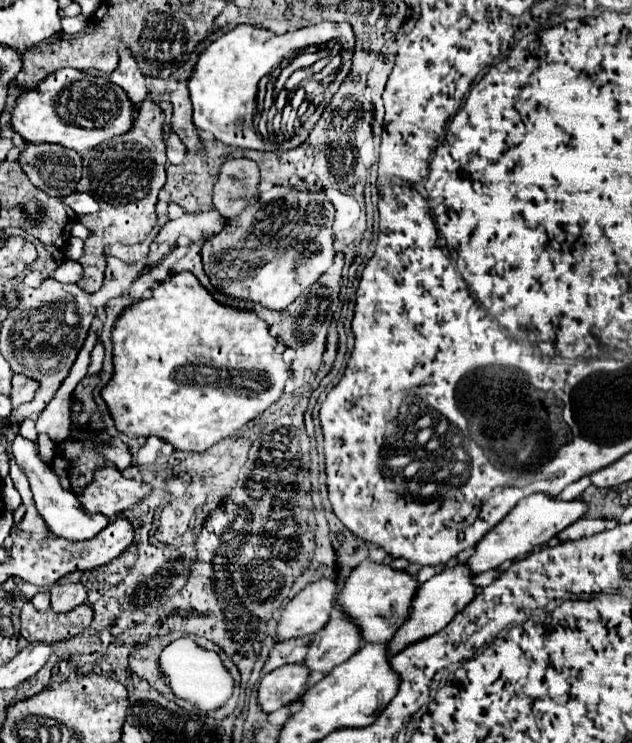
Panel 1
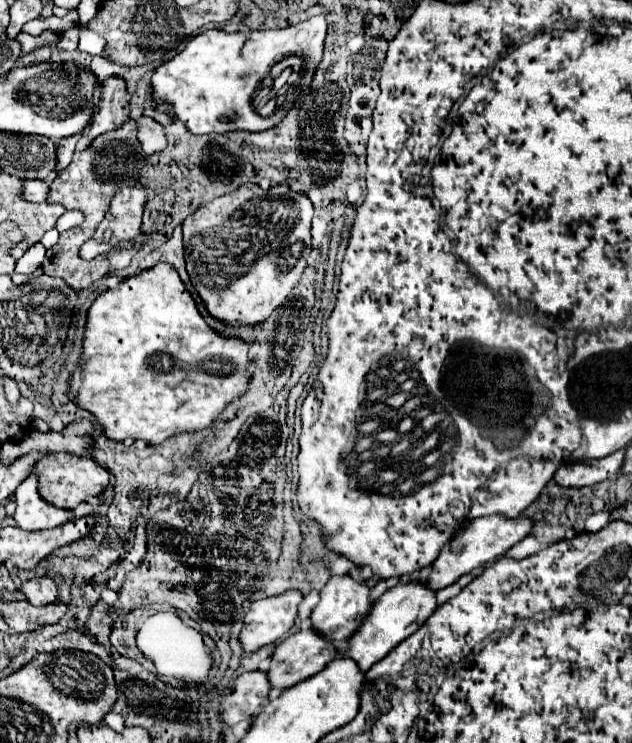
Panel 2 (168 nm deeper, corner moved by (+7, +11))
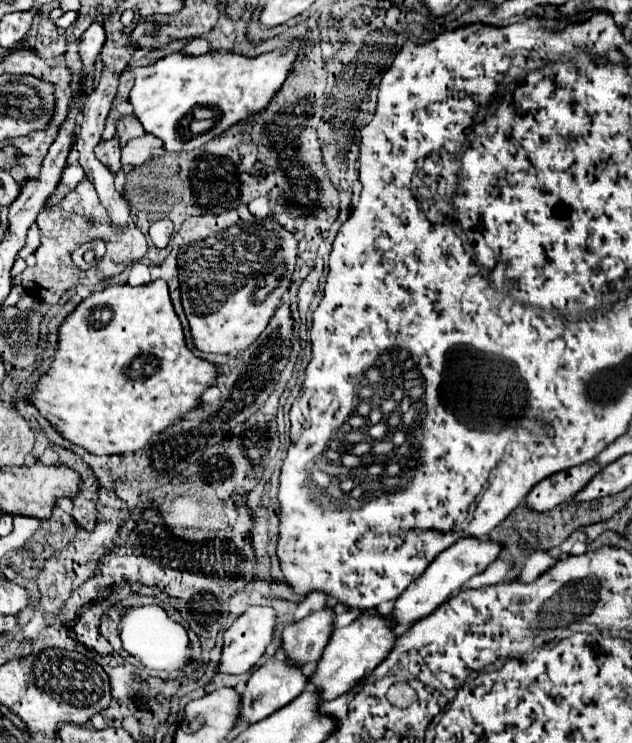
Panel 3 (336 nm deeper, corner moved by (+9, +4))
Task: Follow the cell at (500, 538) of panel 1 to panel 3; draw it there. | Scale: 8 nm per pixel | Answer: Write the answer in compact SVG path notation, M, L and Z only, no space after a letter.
M464 537L458 543L454 543L454 547L448 547L446 551L442 551L442 555L438 555L438 559L434 559L434 563L430 563L430 567L414 583L410 583L410 587L406 587L406 591L396 599L394 611L390 615L392 623L410 625L410 623L430 615L448 597L458 593L460 587L470 577L482 573L498 557L500 549L502 547L498 547L498 543L494 543L494 541L478 541L474 537Z

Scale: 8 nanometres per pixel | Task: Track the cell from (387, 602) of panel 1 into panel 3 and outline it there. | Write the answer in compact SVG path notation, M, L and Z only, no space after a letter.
M322 609L304 617L298 623L288 625L282 631L282 645L286 659L298 667L310 667L318 663L322 649L326 647L332 633L334 611Z

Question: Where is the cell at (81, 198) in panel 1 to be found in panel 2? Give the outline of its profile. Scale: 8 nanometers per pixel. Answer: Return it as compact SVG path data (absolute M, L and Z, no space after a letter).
M26 180L24 184L24 198L32 202L46 202L50 186L42 180Z

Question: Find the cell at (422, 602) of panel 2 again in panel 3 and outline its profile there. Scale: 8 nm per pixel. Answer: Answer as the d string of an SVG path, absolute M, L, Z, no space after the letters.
M374 611L362 613L348 627L334 629L330 635L330 643L324 647L314 673L308 677L308 681L320 693L320 701L332 701L340 697L348 693L358 681L368 677L378 665L378 661L382 661L388 655L394 641L396 637L390 627L390 617L380 617Z

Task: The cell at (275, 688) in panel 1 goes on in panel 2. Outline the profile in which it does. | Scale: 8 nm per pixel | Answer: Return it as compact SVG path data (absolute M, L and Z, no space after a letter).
M254 670L238 676L232 694L228 694L220 704L220 712L224 720L230 726L234 726L236 722L248 716L256 716L262 710L262 704L268 702L270 688L272 686L268 672Z

